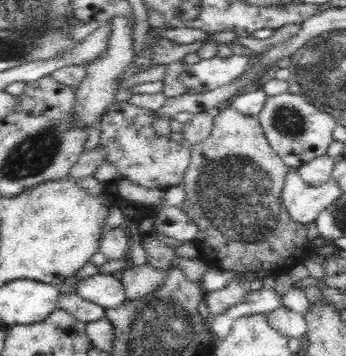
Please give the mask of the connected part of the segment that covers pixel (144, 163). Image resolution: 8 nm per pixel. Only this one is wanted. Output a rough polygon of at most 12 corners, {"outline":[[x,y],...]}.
{"outline":[[111,104],[101,123],[126,179],[181,185],[191,150],[156,137],[153,112]]}

